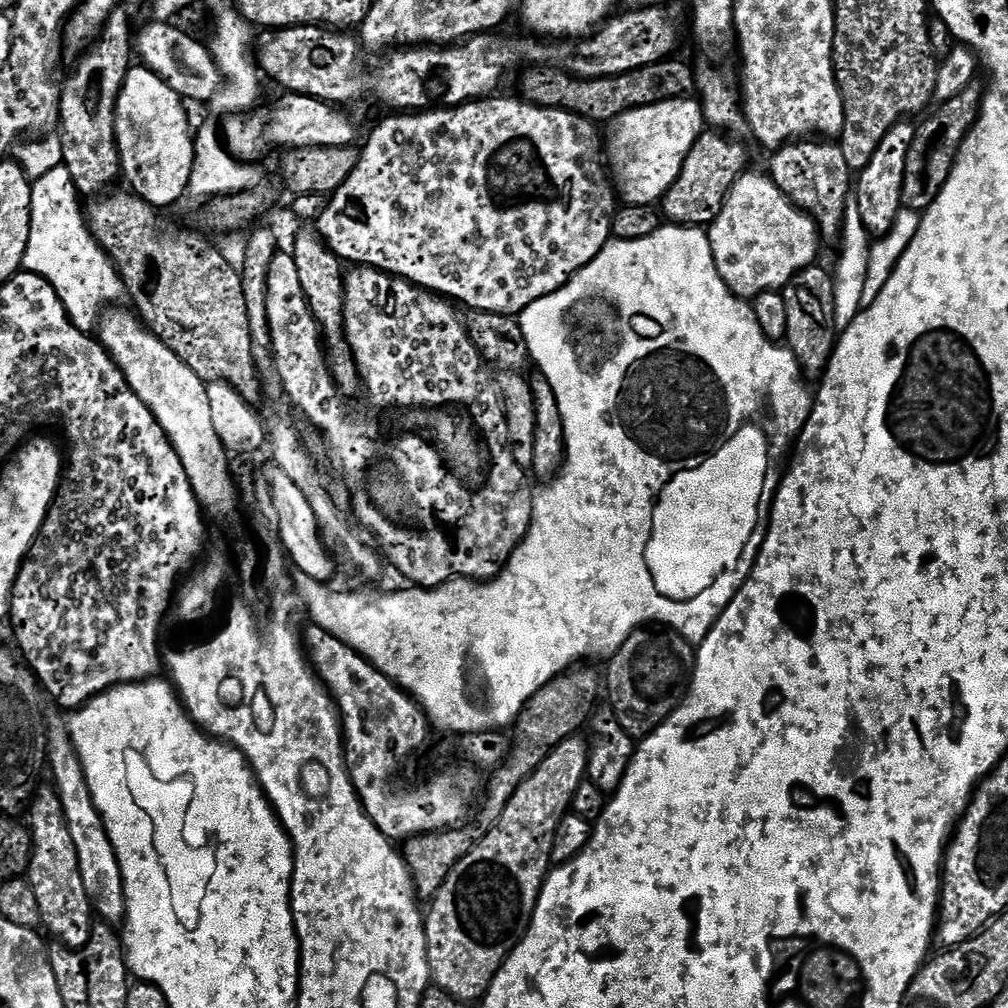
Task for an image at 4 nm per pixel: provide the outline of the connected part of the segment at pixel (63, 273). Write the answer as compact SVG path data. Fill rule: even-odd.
M64 165L33 181L31 190L30 239L23 255L23 269L46 278L55 288L74 326L83 332L97 329L104 307L125 297L124 282L91 234L80 195Z

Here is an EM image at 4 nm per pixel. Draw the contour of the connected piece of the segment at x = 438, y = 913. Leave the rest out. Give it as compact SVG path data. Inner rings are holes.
M574 735L562 742L549 756L529 774L523 784L510 798L506 810L491 825L484 837L477 839L472 851L467 852L450 870L442 882L436 896L431 897L432 909L427 909L424 933L428 943L428 965L435 987L449 992L461 1002L479 1001L488 992L498 970L508 961L508 956L518 946L518 942L528 933L532 925L534 910L538 906L540 891L548 876L552 863L554 834L566 813L571 809L572 799L578 786L588 775L587 739L580 740Z

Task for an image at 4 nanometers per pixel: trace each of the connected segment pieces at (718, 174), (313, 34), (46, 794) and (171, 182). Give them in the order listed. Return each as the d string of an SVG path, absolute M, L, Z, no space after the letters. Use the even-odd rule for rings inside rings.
M704 130L697 138L693 148L686 154L684 165L681 168L681 173L678 174L677 180L670 186L662 199L662 216L669 225L710 226L715 222L726 202L726 198L730 194L730 190L749 167L743 150L735 142L737 142L735 139L729 138L716 130Z
M297 26L295 28L281 28L279 30L269 31L259 37L258 47L254 52L254 60L258 65L259 71L269 76L276 84L281 84L284 90L289 93L298 96L313 96L319 100L323 100L325 104L330 104L333 106L348 106L344 104L352 104L355 100L360 100L363 96L372 95L374 99L380 104L385 104L386 107L392 108L388 110L399 110L404 114L411 114L413 112L419 112L421 110L431 109L433 106L439 106L442 108L456 108L459 104L469 103L466 98L466 90L468 89L468 52L459 52L455 46L409 46L403 50L393 51L391 54L385 55L384 60L381 64L376 64L372 69L369 70L366 65L364 65L364 60L360 57L360 52L362 53L361 45L358 43L357 37L355 35L349 34L344 30L333 30L327 26Z
M52 786L37 787L35 797L30 805L32 812L32 857L28 863L26 879L30 887L34 890L38 898L38 910L42 910L41 925L46 929L47 935L53 936L65 948L81 948L86 946L86 942L92 933L94 923L94 913L92 903L86 898L86 886L82 886L82 870L78 870L78 855L74 850L73 839L70 838L70 829L66 822L66 815L63 814L62 802L59 794Z
M133 66L129 68L126 74L126 82L122 86L120 97L116 103L116 145L118 146L118 154L120 155L120 171L123 179L125 181L128 179L129 186L127 187L157 210L168 208L171 204L174 204L174 206L179 205L181 201L185 199L188 190L191 168L194 166L195 160L195 146L193 144L193 133L190 130L188 133L188 112L184 107L186 107L186 104L185 101L181 99L180 95L175 93L174 90L172 90L158 74L152 72L151 69L145 66Z

